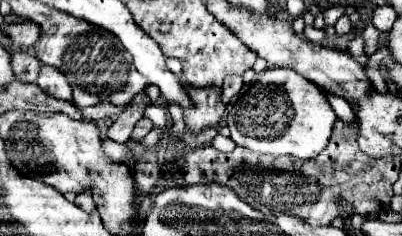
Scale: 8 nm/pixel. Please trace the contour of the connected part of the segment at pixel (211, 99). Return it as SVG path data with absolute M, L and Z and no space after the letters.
M166 59L166 65L176 77L180 77L180 83L184 89L188 89L192 97L194 109L184 111L184 121L192 131L202 131L206 127L218 125L220 117L224 115L224 103L222 103L222 89L220 87L208 87L208 89L194 89L184 81L180 61L178 59Z

